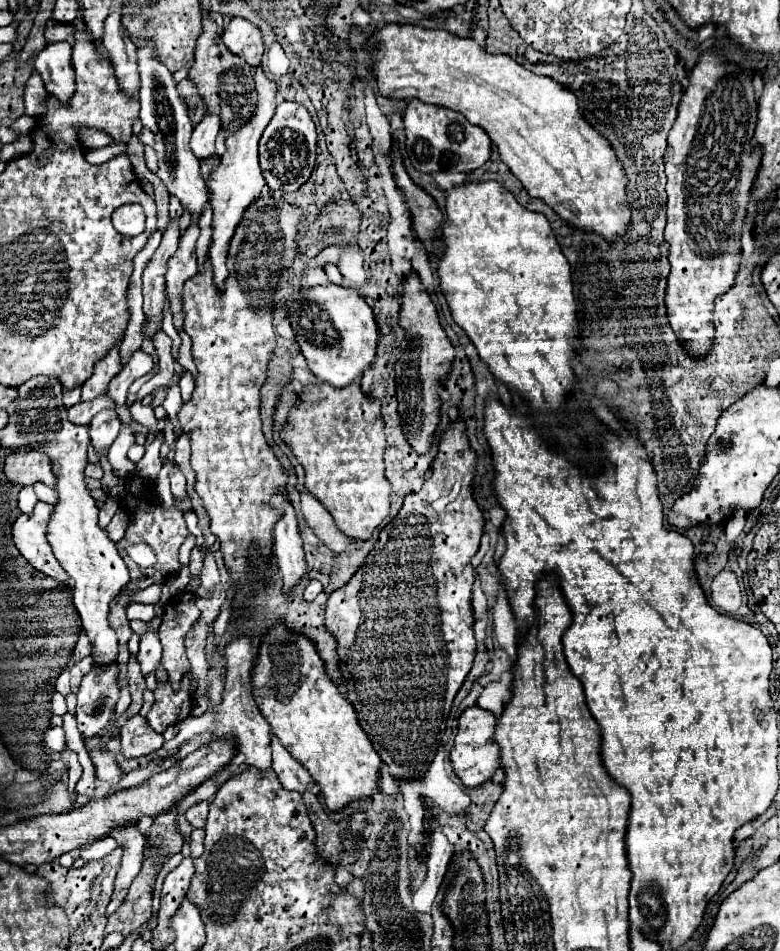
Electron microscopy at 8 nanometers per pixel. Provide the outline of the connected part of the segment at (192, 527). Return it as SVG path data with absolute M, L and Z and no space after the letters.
M187 511L184 513L184 518L188 531L196 537L196 545L204 545L204 537L202 537L202 531L198 527L196 514L193 511Z

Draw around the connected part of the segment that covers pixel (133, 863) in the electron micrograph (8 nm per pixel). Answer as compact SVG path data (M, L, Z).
M126 823L120 827L114 827L110 831L110 837L114 837L116 841L122 843L122 863L116 875L116 885L114 885L114 895L112 901L108 903L108 915L114 913L118 909L118 905L124 901L130 883L134 881L134 877L140 873L142 869L142 861L144 861L144 845L146 845L146 837L140 833L138 823Z

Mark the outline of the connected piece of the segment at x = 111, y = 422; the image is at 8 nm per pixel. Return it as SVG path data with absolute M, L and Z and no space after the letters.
M114 411L98 413L90 423L92 447L98 453L108 453L114 439L118 437L118 431L120 431L120 419L118 419L118 415Z

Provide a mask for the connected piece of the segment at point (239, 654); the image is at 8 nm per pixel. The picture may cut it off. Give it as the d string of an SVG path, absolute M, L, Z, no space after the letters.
M240 635L234 637L226 643L224 649L224 657L226 657L226 689L224 689L224 697L222 703L214 709L208 709L208 713L200 715L200 717L186 717L178 727L180 733L170 741L165 741L162 748L170 751L176 749L180 743L184 743L186 739L190 739L196 733L214 733L216 737L234 737L236 747L240 753L246 755L246 765L256 767L256 769L268 769L272 765L272 755L270 755L270 725L264 719L264 715L260 713L254 697L252 697L252 685L250 685L250 671L254 665L254 657L256 657L256 647L252 643L250 635Z

